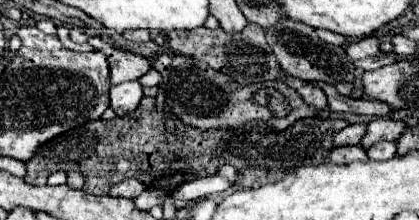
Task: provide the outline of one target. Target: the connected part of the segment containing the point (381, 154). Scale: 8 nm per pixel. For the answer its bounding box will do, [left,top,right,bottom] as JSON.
[367,142,395,160]

